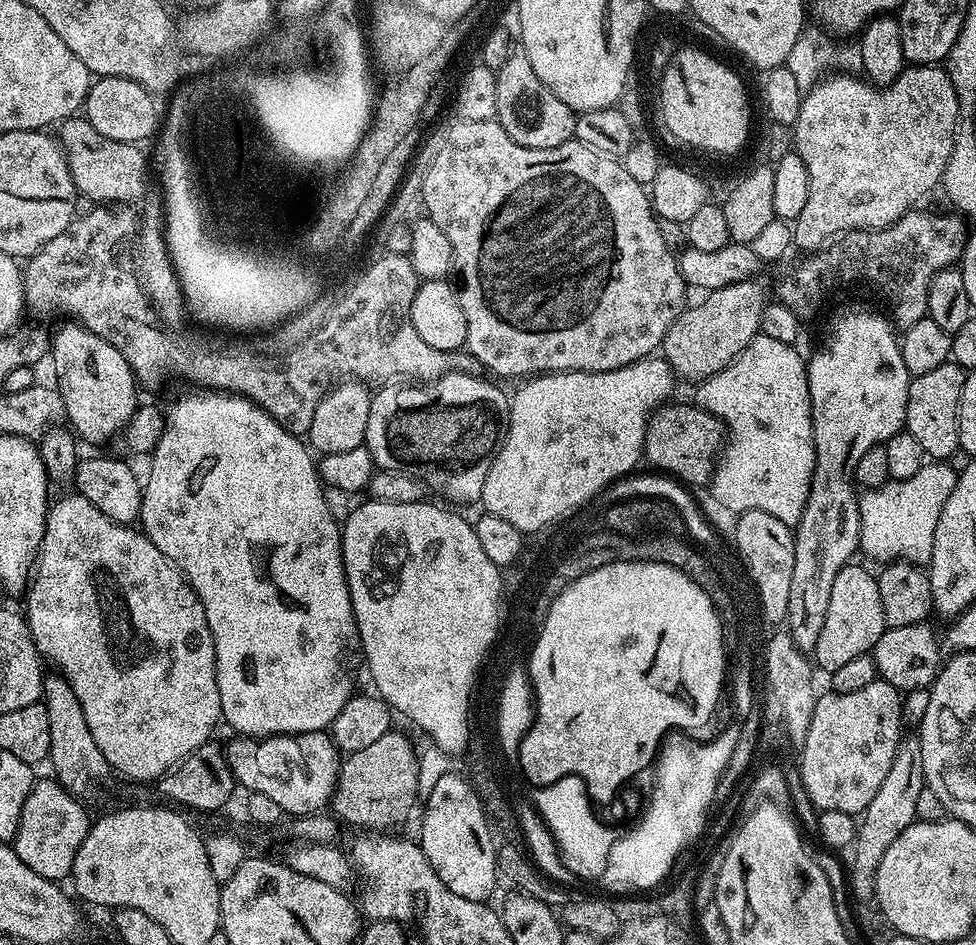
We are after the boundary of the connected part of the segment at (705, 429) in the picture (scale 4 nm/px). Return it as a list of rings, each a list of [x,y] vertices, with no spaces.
[[[665,403],[649,416],[648,429],[644,435],[643,459],[649,460],[653,469],[671,474],[685,485],[707,485],[712,475],[714,457],[726,440],[724,424],[717,416],[699,406],[691,408],[688,404],[676,403]]]

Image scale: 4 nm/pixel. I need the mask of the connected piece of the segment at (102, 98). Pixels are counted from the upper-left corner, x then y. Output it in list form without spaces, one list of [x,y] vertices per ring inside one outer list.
[[[102,76],[91,81],[88,97],[84,99],[83,115],[106,138],[123,144],[139,145],[140,140],[151,141],[157,135],[162,116],[156,113],[153,93],[138,82],[121,76]]]

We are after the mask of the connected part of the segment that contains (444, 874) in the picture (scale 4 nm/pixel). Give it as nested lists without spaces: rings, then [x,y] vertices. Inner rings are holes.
[[[450,770],[445,776],[438,778],[438,782],[434,784],[434,790],[430,790],[423,804],[424,817],[420,820],[418,843],[426,854],[430,866],[434,866],[438,878],[450,890],[454,890],[454,894],[460,895],[461,898],[487,901],[488,895],[496,888],[498,844],[497,841],[492,841],[493,825],[488,823],[485,817],[480,816],[479,798],[471,783],[467,779],[464,781],[456,770]]]

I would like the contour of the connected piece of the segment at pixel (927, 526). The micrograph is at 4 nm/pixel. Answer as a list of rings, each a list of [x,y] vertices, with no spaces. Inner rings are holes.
[[[948,462],[925,463],[914,478],[905,480],[889,479],[888,483],[878,488],[870,488],[859,493],[860,501],[860,547],[872,560],[879,562],[907,562],[917,566],[924,566],[932,559],[934,550],[934,530],[938,526],[938,518],[942,514],[948,495],[954,490],[957,469],[951,468]]]

